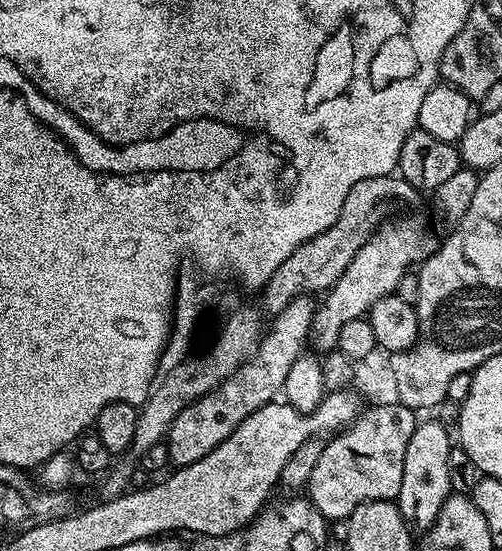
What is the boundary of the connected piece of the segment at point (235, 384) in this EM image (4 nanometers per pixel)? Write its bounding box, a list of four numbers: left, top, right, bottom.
[167,296,317,468]

